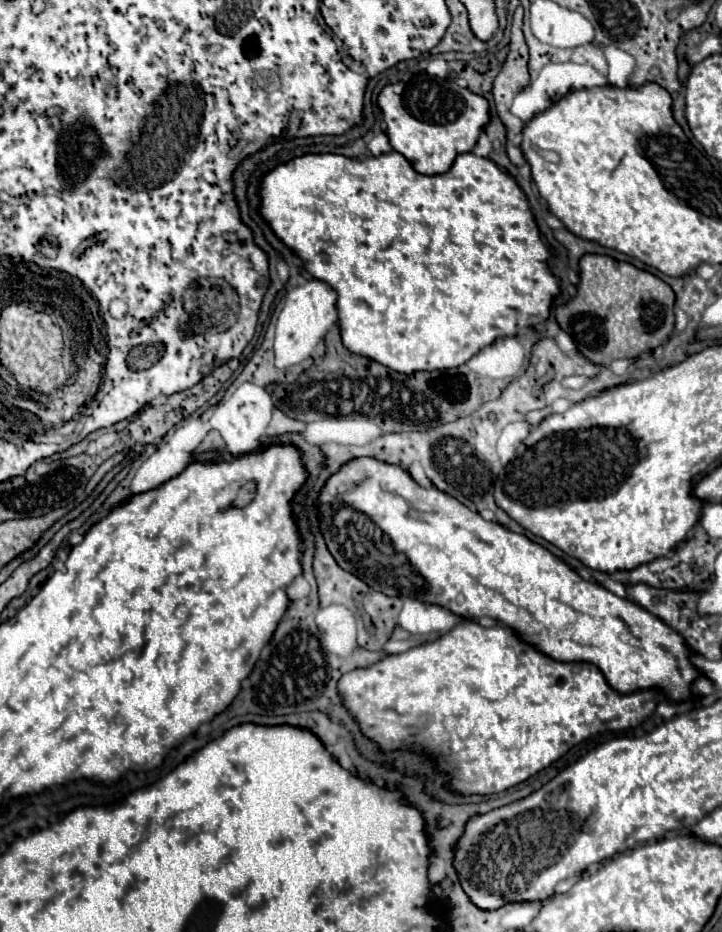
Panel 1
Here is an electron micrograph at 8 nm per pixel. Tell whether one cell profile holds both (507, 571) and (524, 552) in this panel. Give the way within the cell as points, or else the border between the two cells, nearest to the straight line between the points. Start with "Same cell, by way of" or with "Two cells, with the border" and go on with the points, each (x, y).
Same cell, by way of (513, 559)

